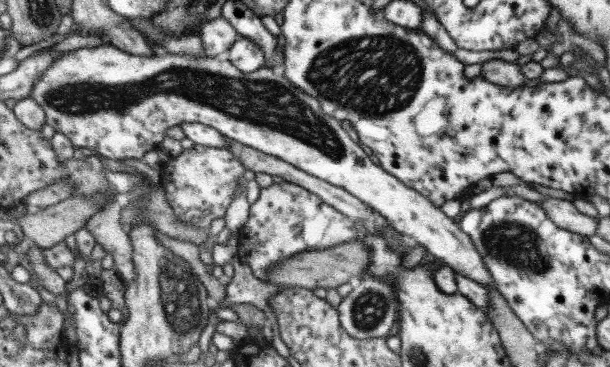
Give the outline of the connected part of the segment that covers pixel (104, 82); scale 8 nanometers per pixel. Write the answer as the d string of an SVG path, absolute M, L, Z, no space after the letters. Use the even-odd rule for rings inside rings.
M104 43L103 46L66 52L42 74L34 84L30 97L44 108L47 123L56 131L65 133L80 151L94 150L99 156L111 160L143 160L148 151L157 149L157 145L163 143L168 129L181 123L203 123L212 126L228 138L267 155L274 155L332 185L343 187L384 217L392 229L401 235L410 235L427 253L443 261L453 271L483 287L489 285L496 288L480 254L458 224L414 188L400 183L390 172L374 165L366 157L366 153L362 153L356 141L348 135L341 121L331 116L316 96L308 95L308 92L296 87L282 71L264 66L253 72L243 72L227 57L195 57L170 52L144 57L132 55L111 43Z

